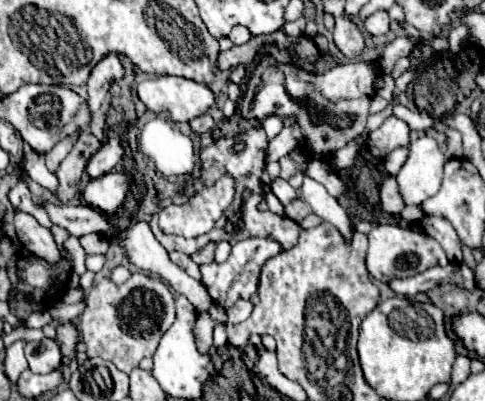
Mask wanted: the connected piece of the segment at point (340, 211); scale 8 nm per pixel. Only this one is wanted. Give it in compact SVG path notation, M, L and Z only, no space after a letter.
M304 176L304 184L302 184L302 188L300 188L298 194L300 194L302 200L306 200L312 206L312 210L322 220L334 224L342 232L342 236L346 238L346 242L350 242L350 236L352 236L350 218L348 218L346 210L338 204L338 200L334 196L330 196L328 190L320 182Z

